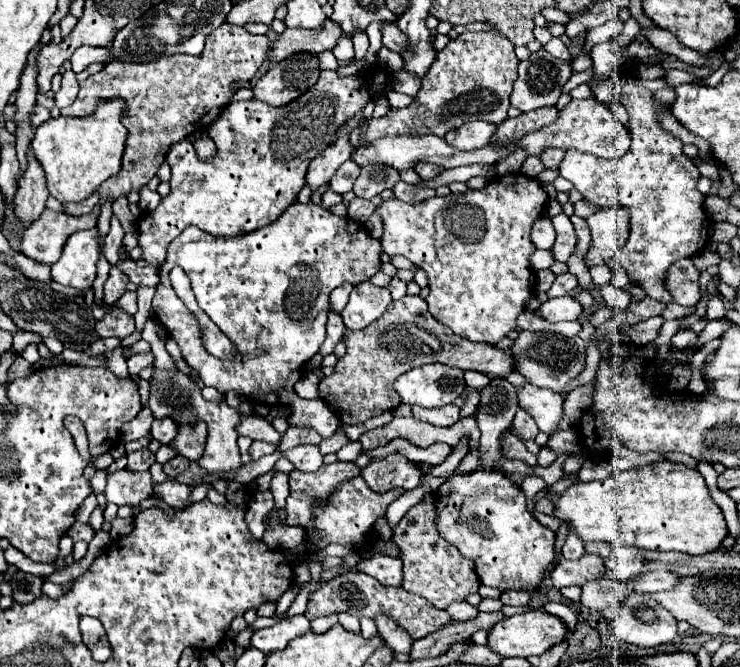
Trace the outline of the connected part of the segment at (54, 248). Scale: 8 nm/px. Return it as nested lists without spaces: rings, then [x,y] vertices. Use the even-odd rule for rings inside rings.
[[[100,204],[88,216],[80,216],[80,218],[62,212],[44,210],[40,220],[34,222],[24,232],[18,252],[22,252],[24,256],[36,262],[54,264],[62,252],[66,238],[78,230],[94,228],[98,216],[100,216]]]

